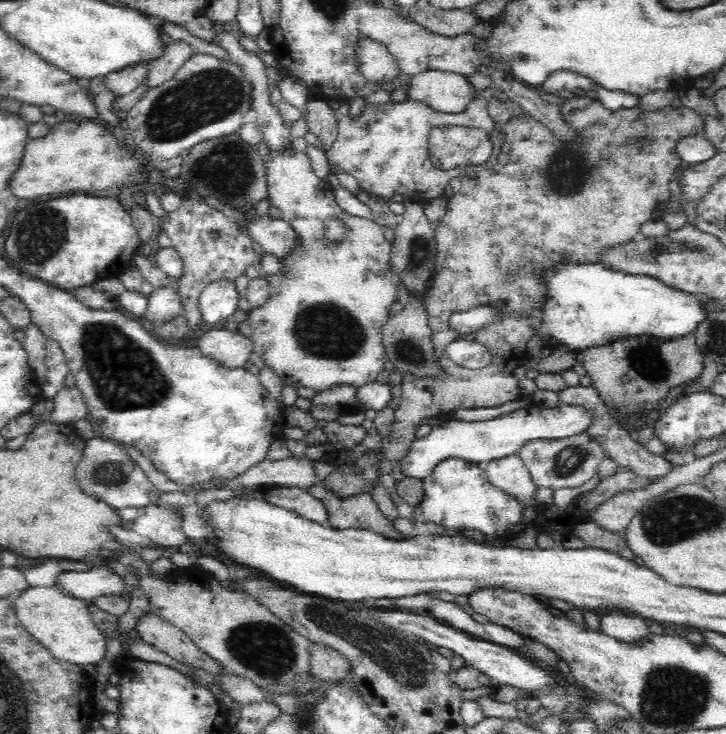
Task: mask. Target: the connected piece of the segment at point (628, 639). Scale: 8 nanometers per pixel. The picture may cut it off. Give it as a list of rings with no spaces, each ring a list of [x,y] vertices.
[[[606,613],[602,620],[599,620],[600,630],[606,636],[614,638],[618,643],[636,645],[644,643],[652,634],[650,628],[640,618],[630,618],[618,613]]]

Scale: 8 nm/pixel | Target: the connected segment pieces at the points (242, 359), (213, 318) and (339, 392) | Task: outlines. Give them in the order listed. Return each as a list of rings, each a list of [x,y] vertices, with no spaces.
[[[226,328],[206,331],[194,343],[203,356],[234,369],[243,367],[249,361],[254,348],[250,337],[244,336],[238,330]]]
[[[218,280],[209,284],[198,295],[199,322],[216,324],[226,320],[238,310],[236,284],[231,280]]]
[[[336,385],[324,392],[314,392],[310,398],[308,416],[319,421],[336,420],[345,426],[360,426],[367,419],[366,408],[354,397],[356,388]]]

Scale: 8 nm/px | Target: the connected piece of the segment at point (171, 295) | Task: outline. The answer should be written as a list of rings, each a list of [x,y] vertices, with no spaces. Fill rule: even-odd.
[[[161,286],[148,295],[144,314],[147,320],[167,321],[181,313],[181,298],[176,288]]]

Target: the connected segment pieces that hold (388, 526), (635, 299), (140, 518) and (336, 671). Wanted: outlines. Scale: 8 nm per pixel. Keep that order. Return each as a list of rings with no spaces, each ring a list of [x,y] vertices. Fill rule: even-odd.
[[[320,483],[308,488],[308,492],[319,498],[329,510],[330,526],[335,529],[356,528],[369,530],[390,540],[405,540],[407,537],[394,528],[392,521],[386,517],[368,493],[350,496],[345,500],[328,493]]]
[[[596,262],[586,264],[564,264],[554,272],[548,272],[548,302],[544,306],[542,326],[537,334],[552,335],[558,343],[568,343],[578,350],[610,344],[626,336],[650,336],[656,340],[678,340],[690,335],[710,318],[708,303],[702,296],[676,290],[648,275],[624,274],[599,266]]]
[[[157,504],[137,509],[134,521],[138,533],[165,550],[176,549],[188,542],[181,525],[181,515]]]
[[[311,642],[308,644],[309,672],[322,682],[340,683],[349,679],[350,661],[340,651]]]

